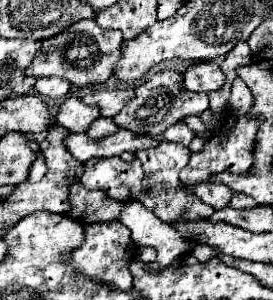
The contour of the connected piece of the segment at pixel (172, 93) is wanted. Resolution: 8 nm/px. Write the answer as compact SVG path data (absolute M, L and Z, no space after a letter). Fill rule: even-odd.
M159 71L159 73L151 75L151 79L147 79L143 85L139 85L135 89L135 93L137 93L135 99L129 101L127 107L123 107L123 111L117 117L113 117L113 121L115 121L117 127L133 131L137 135L157 137L167 127L171 127L177 121L181 121L183 117L201 115L203 111L209 109L207 95L187 91L185 85L183 85L183 73L177 73L177 71Z

